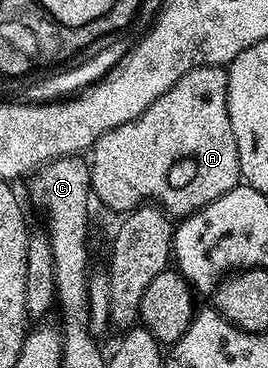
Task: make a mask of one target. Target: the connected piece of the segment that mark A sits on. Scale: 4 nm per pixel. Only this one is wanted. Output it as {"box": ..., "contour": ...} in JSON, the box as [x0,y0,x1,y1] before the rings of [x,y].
{"box":[88,64,242,218],"contour":[[[209,64],[208,66],[200,66],[196,70],[188,70],[188,74],[184,74],[184,78],[180,78],[176,82],[176,86],[172,86],[172,90],[160,94],[160,98],[156,98],[156,102],[152,102],[152,106],[148,106],[148,110],[144,110],[144,114],[140,114],[140,118],[136,118],[132,122],[124,122],[124,126],[116,126],[116,130],[108,130],[108,134],[100,137],[88,153],[88,163],[93,199],[97,203],[99,200],[104,207],[111,208],[112,211],[118,212],[117,214],[128,213],[138,207],[139,204],[153,201],[171,217],[181,218],[190,215],[191,212],[200,210],[204,206],[208,206],[208,202],[216,202],[216,198],[220,198],[220,194],[228,194],[228,190],[232,190],[242,180],[242,171],[240,170],[238,139],[236,134],[232,134],[232,122],[228,118],[226,68],[217,64]]]}

